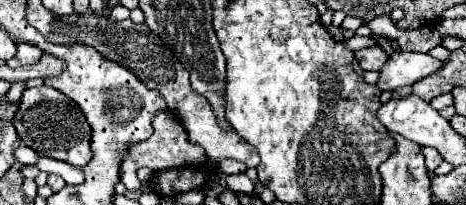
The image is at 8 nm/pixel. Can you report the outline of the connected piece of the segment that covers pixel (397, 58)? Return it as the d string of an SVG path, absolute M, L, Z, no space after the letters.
M394 50L386 68L380 70L376 86L380 90L394 90L402 84L412 84L442 66L440 60L422 52L398 52Z

